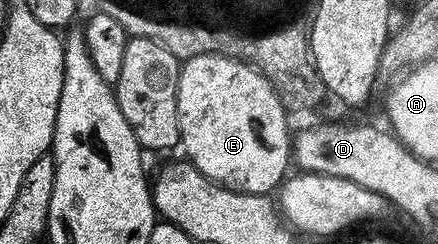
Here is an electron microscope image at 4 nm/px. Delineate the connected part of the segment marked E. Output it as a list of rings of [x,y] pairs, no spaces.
[[[200,54],[191,60],[181,61],[178,69],[178,117],[180,118],[180,134],[182,135],[181,151],[186,151],[184,153],[185,159],[194,164],[196,170],[200,170],[200,174],[204,174],[209,180],[215,180],[217,184],[222,184],[234,192],[264,196],[273,193],[273,188],[275,187],[275,191],[287,179],[286,167],[291,167],[292,164],[292,128],[286,125],[288,113],[286,107],[280,102],[276,90],[268,82],[268,78],[264,78],[264,74],[256,71],[251,64],[245,64],[243,60],[233,60],[230,56],[217,56],[216,54]]]

